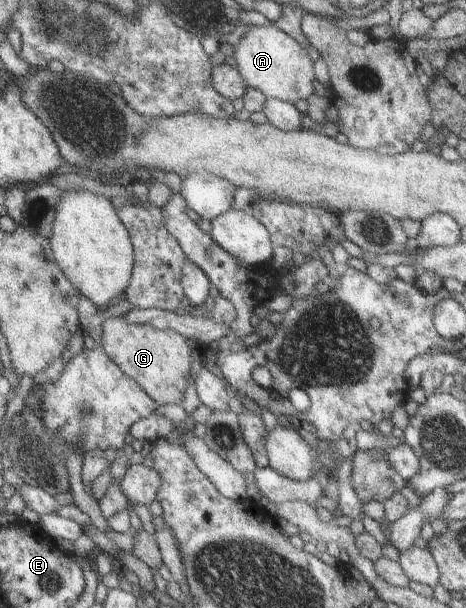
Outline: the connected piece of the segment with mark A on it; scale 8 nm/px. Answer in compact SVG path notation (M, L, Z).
M274 24L251 25L250 30L233 46L237 67L248 86L260 89L269 98L277 98L292 104L299 99L308 100L315 93L315 62L307 49L294 37L287 35Z

